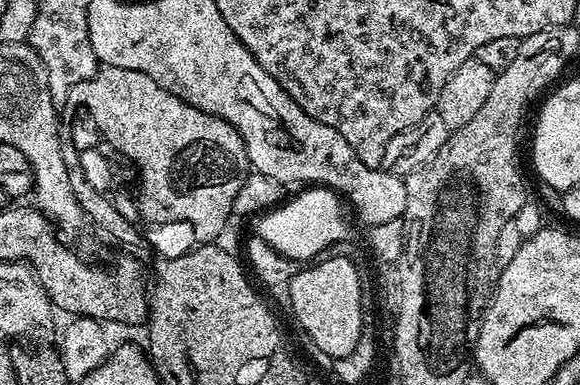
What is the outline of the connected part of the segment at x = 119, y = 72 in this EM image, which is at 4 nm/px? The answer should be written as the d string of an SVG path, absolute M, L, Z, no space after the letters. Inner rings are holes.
M109 65L97 68L94 76L75 85L68 92L67 104L84 105L94 128L108 133L108 141L112 141L112 145L120 145L128 157L136 157L136 161L140 161L140 169L144 169L140 176L144 181L144 213L152 217L152 225L181 220L194 227L197 242L217 240L216 236L223 231L228 217L233 216L235 196L250 172L246 147L229 121L186 103L184 98L166 91L166 87L158 87L158 83L154 83L150 75L142 75L142 71Z

